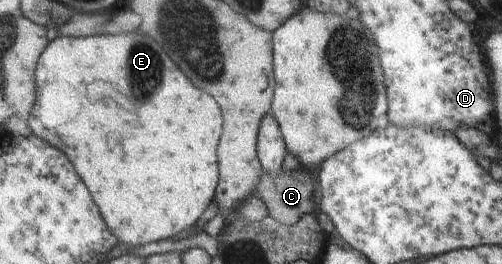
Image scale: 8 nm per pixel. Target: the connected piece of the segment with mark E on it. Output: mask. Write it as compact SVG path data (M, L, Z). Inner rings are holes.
M141 31L134 35L58 36L39 60L37 95L37 103L28 120L33 134L62 148L62 152L74 160L78 174L86 180L90 192L94 192L94 200L98 208L102 208L106 224L121 242L142 246L147 242L176 238L180 232L201 223L201 218L215 202L221 178L219 147L225 126L223 110L213 96L198 90L186 78L154 37ZM94 82L110 84L128 100L134 100L138 110L132 112L120 106L118 116L118 104L92 104L88 86ZM128 118L136 126L134 136L126 136L128 132L124 132L128 130Z

